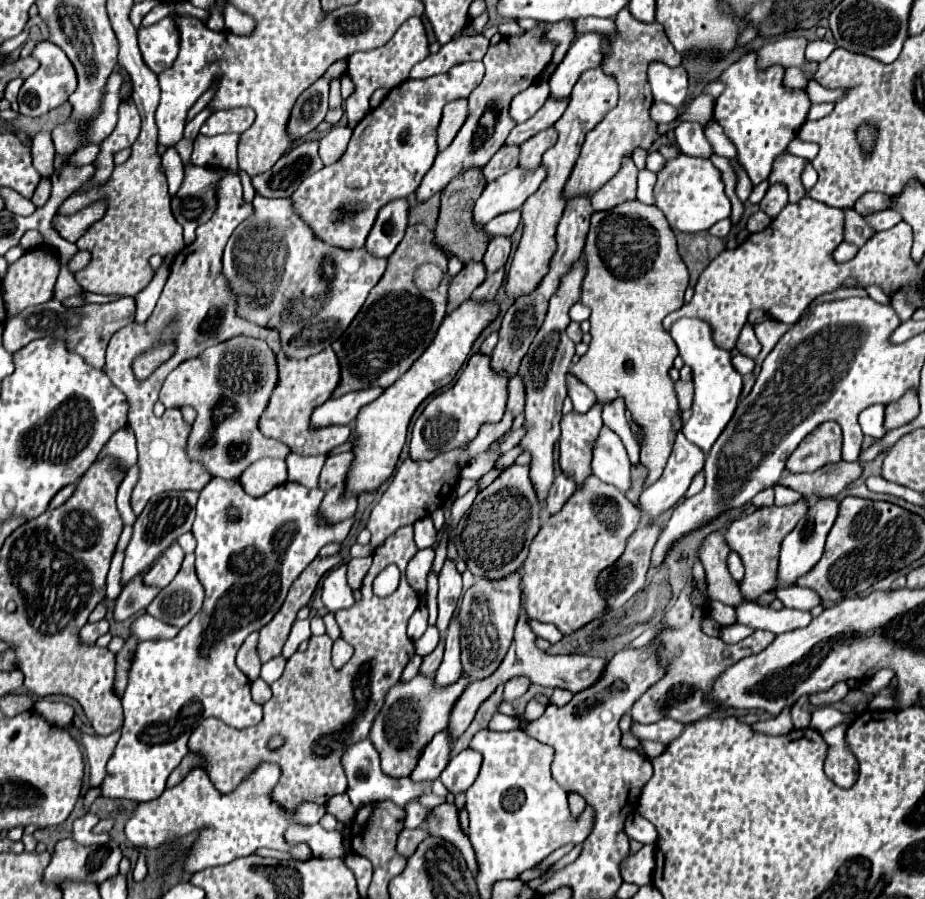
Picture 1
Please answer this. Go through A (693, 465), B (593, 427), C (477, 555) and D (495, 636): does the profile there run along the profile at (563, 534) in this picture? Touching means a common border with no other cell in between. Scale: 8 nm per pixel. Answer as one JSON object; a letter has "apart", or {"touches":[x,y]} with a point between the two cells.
{"A":{"touches":[640,516]},"B":{"touches":[584,479]},"C":{"touches":[530,543]},"D":{"touches":[520,589]}}

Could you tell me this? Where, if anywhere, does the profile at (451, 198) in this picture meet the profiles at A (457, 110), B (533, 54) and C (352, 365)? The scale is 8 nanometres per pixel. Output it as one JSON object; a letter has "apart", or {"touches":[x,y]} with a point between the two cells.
{"A":"apart","B":{"touches":[459,174]},"C":{"touches":[437,246]}}

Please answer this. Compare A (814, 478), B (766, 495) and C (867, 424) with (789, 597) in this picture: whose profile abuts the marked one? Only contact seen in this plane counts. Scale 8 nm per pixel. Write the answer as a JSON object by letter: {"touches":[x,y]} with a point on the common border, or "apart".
{"A":"apart","B":"apart","C":"apart"}

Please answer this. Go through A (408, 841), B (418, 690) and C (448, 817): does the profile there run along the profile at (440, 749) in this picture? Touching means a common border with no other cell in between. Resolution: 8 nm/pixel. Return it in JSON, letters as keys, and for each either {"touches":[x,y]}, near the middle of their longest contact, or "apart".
{"A":"apart","B":{"touches":[423,750]},"C":"apart"}

